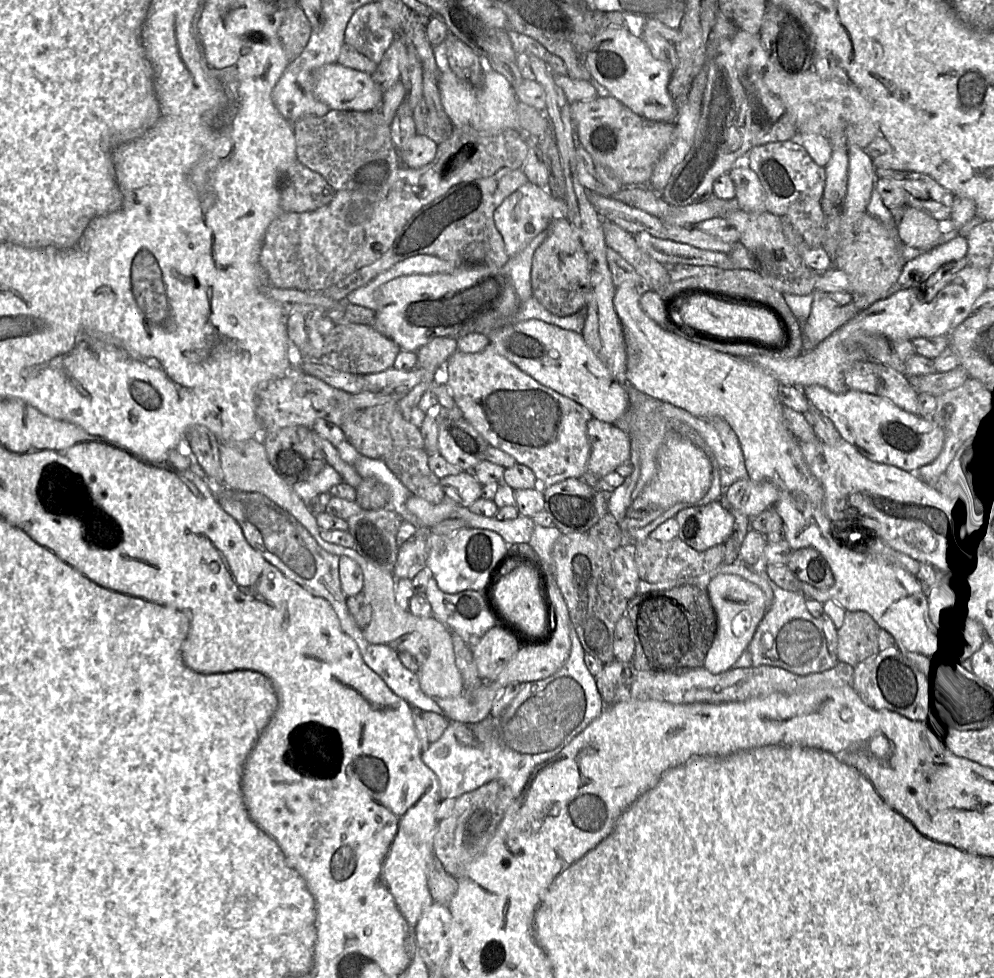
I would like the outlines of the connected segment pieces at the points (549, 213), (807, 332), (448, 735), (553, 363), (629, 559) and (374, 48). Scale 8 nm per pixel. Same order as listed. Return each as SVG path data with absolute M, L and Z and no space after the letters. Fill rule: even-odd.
M529 180L508 195L494 211L494 221L501 233L508 257L521 252L554 219L568 217L568 204Z
M815 290L814 293L812 311L803 325L804 350L817 346L857 313L870 306L854 294L853 302L839 307L828 297L828 293Z
M570 627L571 650L565 664L551 676L522 684L522 688L515 698L503 708L498 716L490 714L481 722L475 724L449 723L442 736L431 743L429 748L422 751L423 762L434 771L440 785L441 800L458 798L492 781L502 781L515 798L526 787L534 770L558 754L575 736L581 733L605 707L598 692L596 678L587 669L581 646L575 629ZM460 732L471 732L475 737L475 746L467 746L457 740Z
M530 319L504 325L488 335L489 345L540 384L585 407L595 419L615 424L626 412L627 385L619 383L585 342L582 333Z
M627 542L612 553L616 588L626 599L637 594L640 577L635 565L635 544Z
M370 1L353 13L345 29L344 43L378 64L394 37L382 9Z

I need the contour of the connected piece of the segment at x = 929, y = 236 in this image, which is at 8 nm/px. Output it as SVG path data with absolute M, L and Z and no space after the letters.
M908 207L897 222L903 243L923 251L943 243L944 227L923 209Z

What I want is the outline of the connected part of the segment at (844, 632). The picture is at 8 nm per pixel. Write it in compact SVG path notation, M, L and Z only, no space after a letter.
M846 613L842 627L837 631L836 659L853 669L879 653L880 628L866 613Z

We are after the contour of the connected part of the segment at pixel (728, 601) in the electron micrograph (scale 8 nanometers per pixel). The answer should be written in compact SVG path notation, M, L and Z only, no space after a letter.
M733 574L714 576L707 591L717 617L717 631L703 667L712 674L720 674L732 669L741 654L748 648L768 610L768 603L759 587Z

